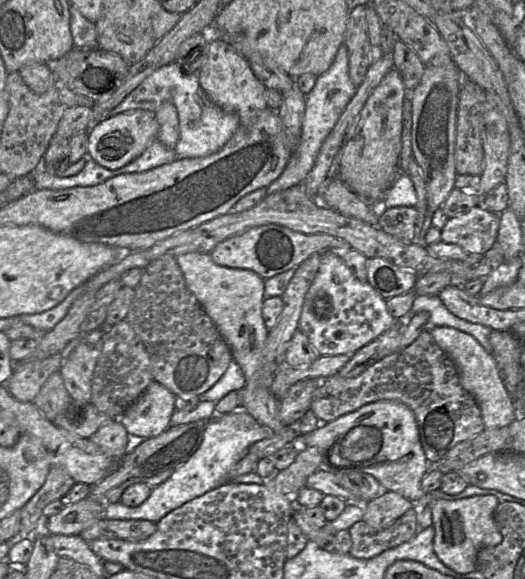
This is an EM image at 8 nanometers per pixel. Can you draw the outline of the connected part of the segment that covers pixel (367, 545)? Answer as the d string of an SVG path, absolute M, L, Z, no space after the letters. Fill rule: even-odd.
M414 505L388 528L377 530L364 521L358 521L348 531L352 546L349 552L357 559L371 559L382 552L412 540L423 530L418 526L419 507Z

